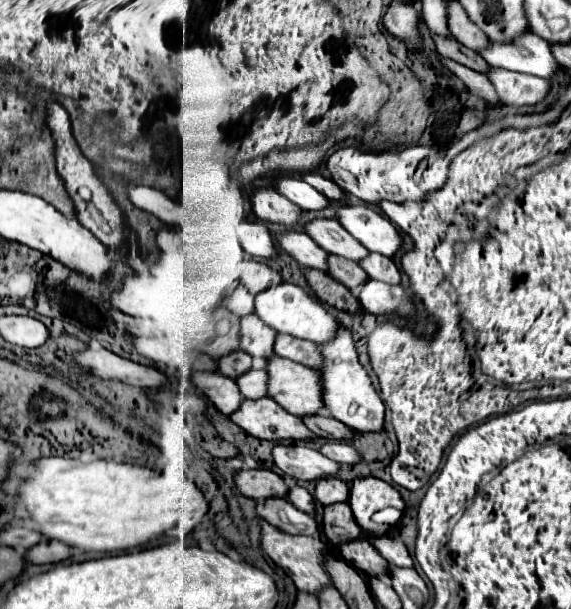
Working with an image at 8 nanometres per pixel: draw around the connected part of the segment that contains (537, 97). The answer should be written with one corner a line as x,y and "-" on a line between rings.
489,66
489,72
485,72
485,76
489,76
489,82
493,84
503,104
535,106
547,96
549,90
549,80
521,72
509,72
505,68

